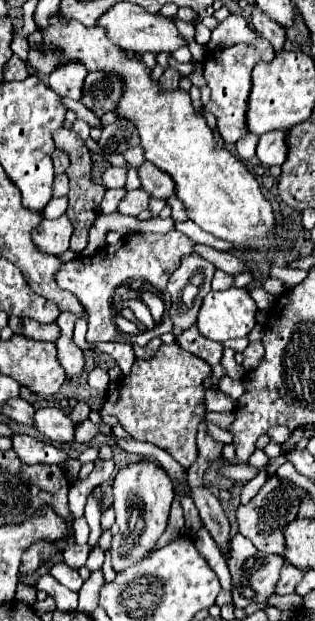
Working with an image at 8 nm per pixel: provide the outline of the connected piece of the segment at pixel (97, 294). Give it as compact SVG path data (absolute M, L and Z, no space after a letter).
M170 231L164 235L160 235L160 233L132 233L132 235L122 237L122 241L118 241L116 245L106 247L92 257L80 257L80 259L74 259L74 261L68 261L66 265L62 265L62 269L56 275L58 285L66 291L72 291L72 295L76 295L80 299L80 303L88 309L86 341L88 343L110 341L136 343L136 341L140 341L138 335L136 337L124 335L116 327L114 309L112 309L114 291L130 279L144 279L156 291L160 291L164 295L164 301L168 303L170 293L166 291L166 283L168 283L170 275L180 267L182 255L192 253L192 245L194 245L194 241L188 239L180 231Z

